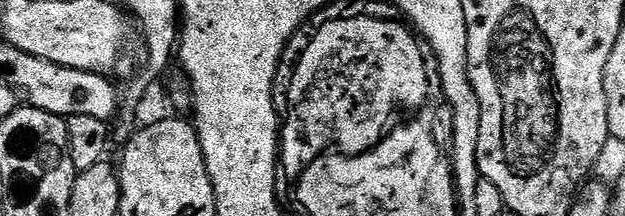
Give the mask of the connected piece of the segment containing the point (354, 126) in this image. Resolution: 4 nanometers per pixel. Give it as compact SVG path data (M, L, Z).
M376 17L373 21L365 18L339 19L328 18L326 22L316 31L301 58L294 67L289 83L287 85L287 99L291 103L291 119L282 122L279 134L285 139L337 139L341 143L344 152L360 152L362 148L369 147L374 141L379 141L384 127L394 120L398 111L420 110L426 106L426 99L431 89L430 73L423 72L421 55L415 47L416 34L406 25L401 25L398 20L387 20Z

